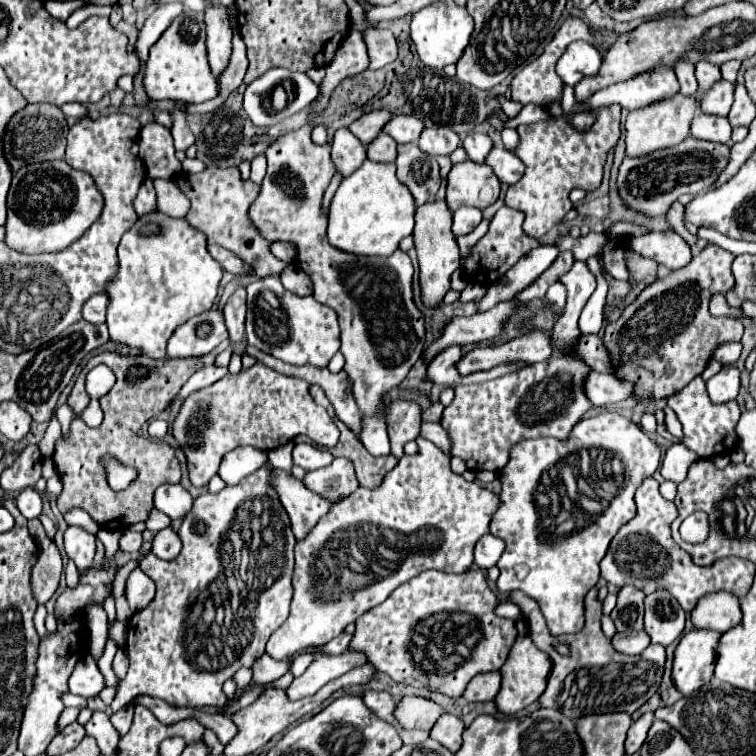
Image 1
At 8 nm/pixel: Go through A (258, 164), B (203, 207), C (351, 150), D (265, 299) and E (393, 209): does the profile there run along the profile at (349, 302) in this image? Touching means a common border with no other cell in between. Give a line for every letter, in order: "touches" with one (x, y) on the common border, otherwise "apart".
A: touches (265, 169)
B: touches (252, 221)
C: touches (331, 158)
D: touches (337, 318)
E: touches (351, 252)

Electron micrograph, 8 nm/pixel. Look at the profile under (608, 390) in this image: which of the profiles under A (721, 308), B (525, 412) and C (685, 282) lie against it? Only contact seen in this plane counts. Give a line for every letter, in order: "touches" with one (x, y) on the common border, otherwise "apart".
A: apart
B: touches (584, 391)
C: touches (627, 381)

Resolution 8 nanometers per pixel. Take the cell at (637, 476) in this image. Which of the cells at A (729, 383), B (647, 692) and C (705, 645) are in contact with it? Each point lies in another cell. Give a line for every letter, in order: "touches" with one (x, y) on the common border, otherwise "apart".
A: apart
B: touches (544, 617)
C: apart

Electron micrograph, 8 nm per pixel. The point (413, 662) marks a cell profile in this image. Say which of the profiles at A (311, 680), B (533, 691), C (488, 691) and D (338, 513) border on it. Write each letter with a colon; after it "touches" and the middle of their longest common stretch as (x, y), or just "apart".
A: touches (362, 652)
B: touches (508, 652)
C: touches (475, 676)
D: touches (408, 581)

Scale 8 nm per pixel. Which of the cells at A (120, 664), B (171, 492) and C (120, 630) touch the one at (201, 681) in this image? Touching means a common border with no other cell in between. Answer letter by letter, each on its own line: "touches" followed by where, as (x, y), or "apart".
A: touches (128, 663)
B: touches (189, 510)
C: touches (126, 635)

